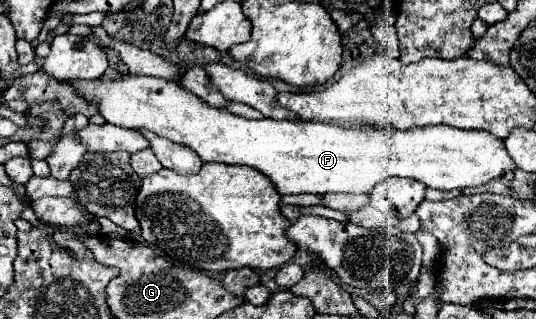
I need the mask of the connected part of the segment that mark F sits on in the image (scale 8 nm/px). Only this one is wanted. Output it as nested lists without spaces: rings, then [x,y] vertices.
[[[127,75],[115,81],[75,81],[77,93],[85,99],[93,99],[99,105],[99,113],[105,121],[129,129],[149,129],[161,137],[167,137],[175,143],[191,147],[203,163],[227,163],[227,165],[249,165],[277,185],[281,195],[297,193],[371,193],[371,189],[387,177],[409,177],[425,183],[431,189],[465,189],[485,185],[491,179],[515,171],[515,163],[501,139],[489,135],[487,131],[465,131],[455,127],[417,127],[409,131],[399,129],[343,129],[325,123],[303,123],[303,121],[275,121],[275,119],[243,119],[225,109],[207,107],[199,97],[181,89],[175,81],[145,77],[145,75]]]

